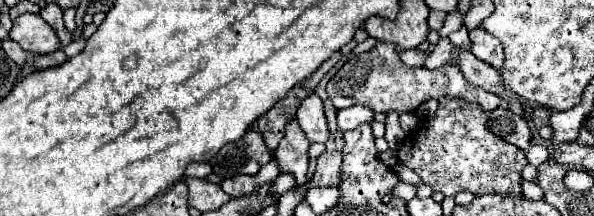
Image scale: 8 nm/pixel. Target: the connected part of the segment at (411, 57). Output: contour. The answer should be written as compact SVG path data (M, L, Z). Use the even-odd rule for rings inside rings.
M412 48L412 50L402 50L400 52L400 58L406 66L422 66L426 60L428 60L428 52L422 52L418 48Z

